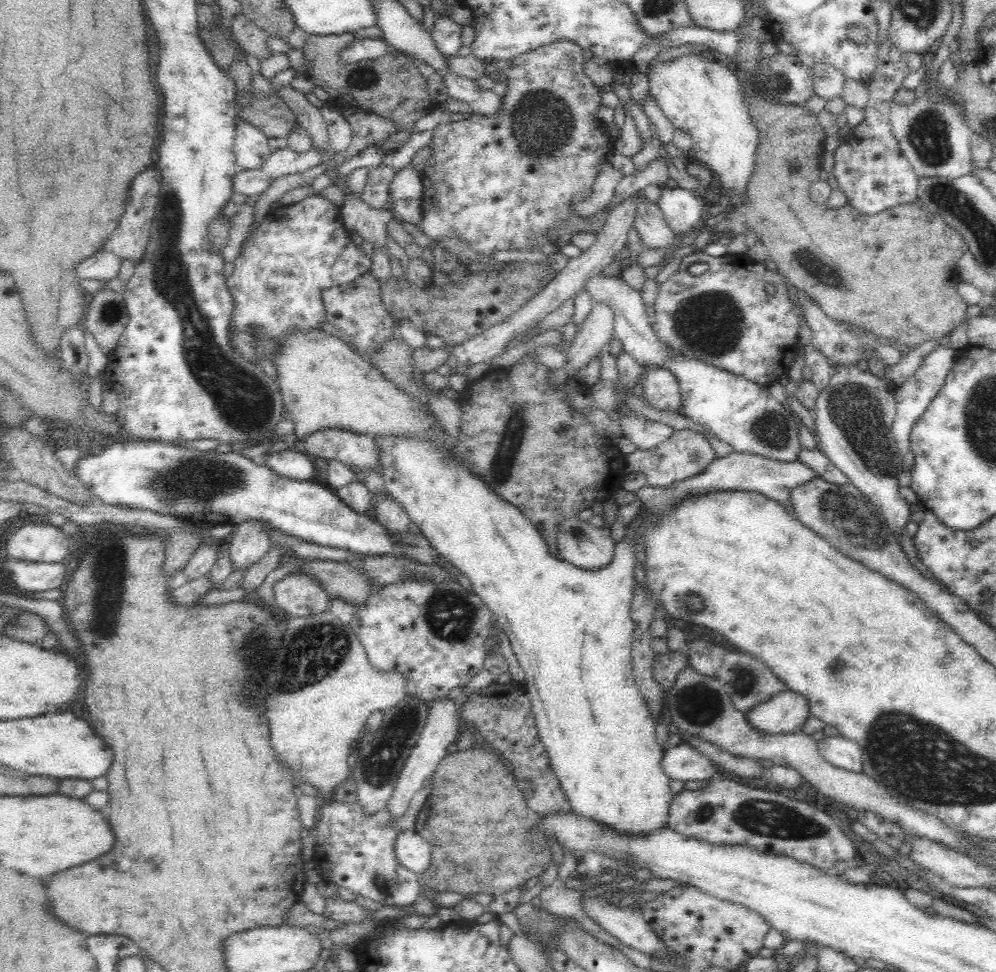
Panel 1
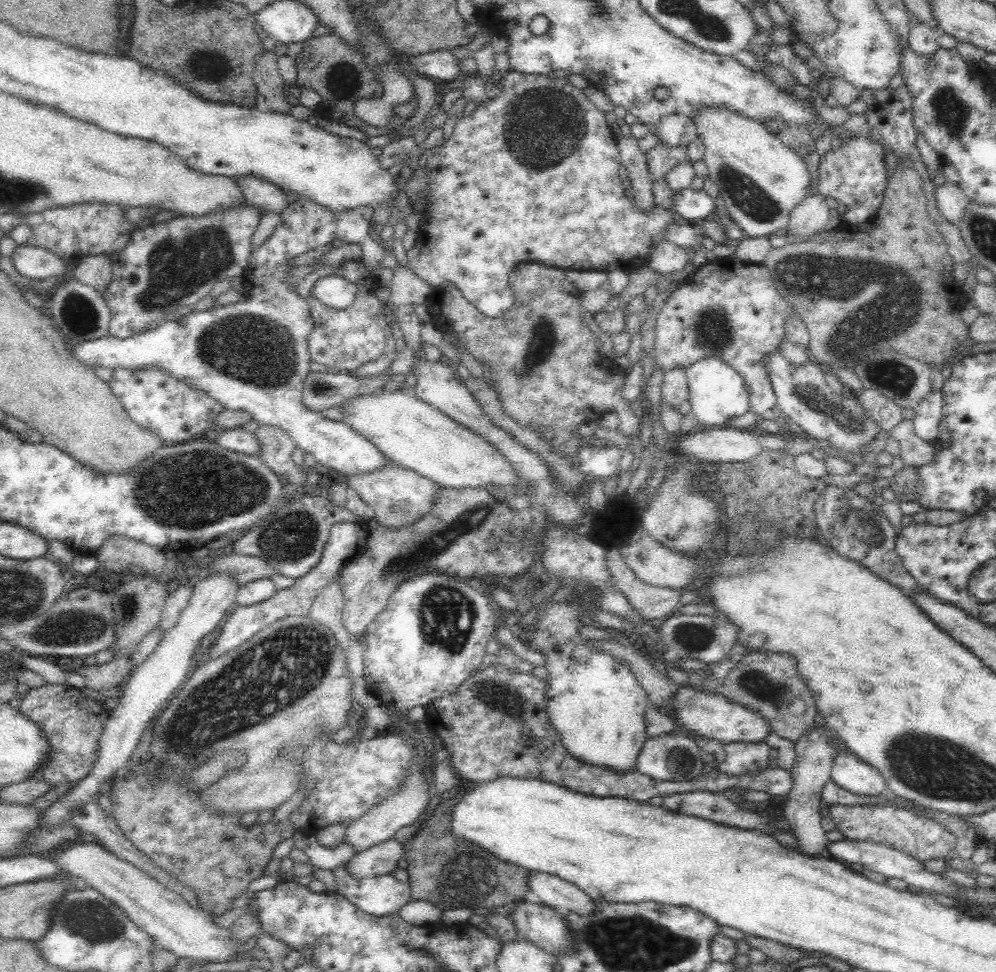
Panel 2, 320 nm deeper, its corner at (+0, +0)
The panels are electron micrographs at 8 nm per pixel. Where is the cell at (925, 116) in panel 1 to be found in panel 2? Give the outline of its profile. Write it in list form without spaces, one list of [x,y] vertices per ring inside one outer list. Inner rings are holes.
[[[946,180],[944,185],[937,185],[935,197],[940,215],[953,226],[960,226],[970,201],[961,187]]]

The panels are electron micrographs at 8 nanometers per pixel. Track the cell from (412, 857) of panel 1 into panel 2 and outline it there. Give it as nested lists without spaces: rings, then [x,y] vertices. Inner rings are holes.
[[[388,840],[372,848],[357,852],[344,864],[348,875],[356,879],[382,876],[402,865],[403,844]]]

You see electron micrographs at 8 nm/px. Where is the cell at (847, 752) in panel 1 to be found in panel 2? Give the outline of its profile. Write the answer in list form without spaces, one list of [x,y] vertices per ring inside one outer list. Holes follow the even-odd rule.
[[[840,751],[832,766],[831,779],[852,794],[878,797],[886,790],[882,774],[851,751]]]

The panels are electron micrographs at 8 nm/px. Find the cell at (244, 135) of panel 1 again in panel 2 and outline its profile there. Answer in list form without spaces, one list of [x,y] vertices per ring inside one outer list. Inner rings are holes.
[[[254,175],[239,176],[235,181],[241,186],[244,198],[250,205],[264,209],[265,214],[281,213],[288,206],[284,190]]]

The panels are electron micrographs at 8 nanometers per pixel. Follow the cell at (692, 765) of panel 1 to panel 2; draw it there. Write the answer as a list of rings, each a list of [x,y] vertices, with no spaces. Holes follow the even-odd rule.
[[[673,731],[661,736],[650,737],[642,744],[635,763],[635,770],[640,774],[665,781],[683,781],[695,779],[702,773],[704,754],[691,736],[680,731]]]

